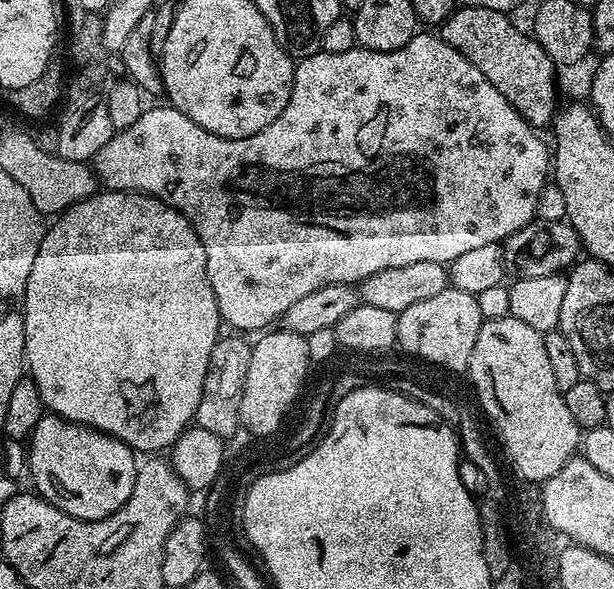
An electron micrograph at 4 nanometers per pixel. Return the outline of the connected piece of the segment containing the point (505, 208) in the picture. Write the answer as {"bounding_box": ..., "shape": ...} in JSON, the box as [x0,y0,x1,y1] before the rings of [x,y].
{"bounding_box":[92,33,552,332],"shape":[[[415,33],[414,39],[408,44],[404,44],[404,48],[392,52],[376,52],[375,50],[355,48],[348,52],[319,52],[301,59],[294,68],[292,96],[288,100],[284,112],[280,112],[280,116],[276,116],[276,120],[272,120],[272,124],[268,124],[268,128],[256,132],[256,136],[221,138],[215,134],[209,134],[204,128],[200,128],[200,124],[196,124],[196,120],[188,120],[188,116],[184,116],[184,112],[180,112],[175,106],[169,104],[151,105],[140,116],[140,120],[136,120],[136,124],[115,132],[108,140],[108,144],[104,144],[104,148],[100,148],[100,152],[92,159],[92,169],[97,181],[107,190],[125,190],[131,194],[150,194],[153,198],[159,198],[164,204],[179,210],[190,221],[196,236],[200,236],[200,240],[204,244],[208,280],[212,284],[212,292],[218,301],[218,317],[225,325],[227,322],[234,329],[231,331],[234,332],[246,332],[242,330],[262,332],[273,327],[281,319],[282,314],[288,312],[288,308],[292,308],[292,304],[296,304],[296,300],[301,300],[304,296],[308,296],[308,292],[316,292],[325,286],[357,284],[363,282],[368,276],[372,276],[372,272],[384,272],[384,268],[404,268],[404,264],[416,264],[420,260],[436,260],[443,264],[449,264],[456,260],[456,256],[464,256],[464,252],[472,252],[472,248],[484,248],[484,244],[492,244],[493,242],[505,243],[511,234],[515,234],[517,230],[524,228],[529,222],[535,221],[538,213],[538,194],[547,186],[548,175],[552,170],[551,151],[548,149],[547,143],[546,146],[542,143],[542,138],[538,135],[541,133],[531,126],[528,120],[524,120],[524,116],[520,116],[520,112],[516,112],[516,108],[512,108],[512,104],[508,104],[508,100],[503,94],[496,92],[496,88],[492,88],[488,76],[484,76],[484,72],[480,72],[480,68],[476,68],[476,64],[472,64],[464,55],[456,52],[456,48],[449,46],[437,33],[422,33]]]}

